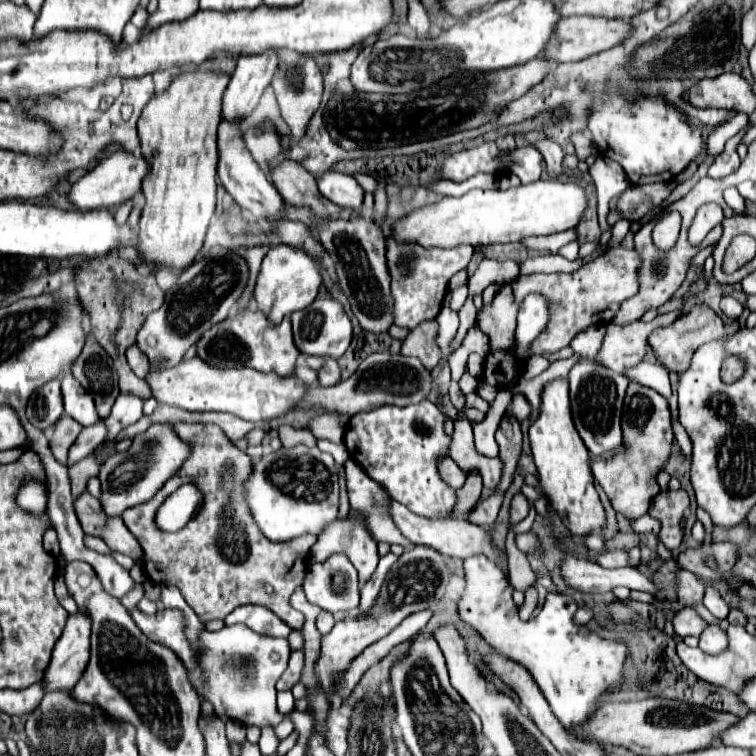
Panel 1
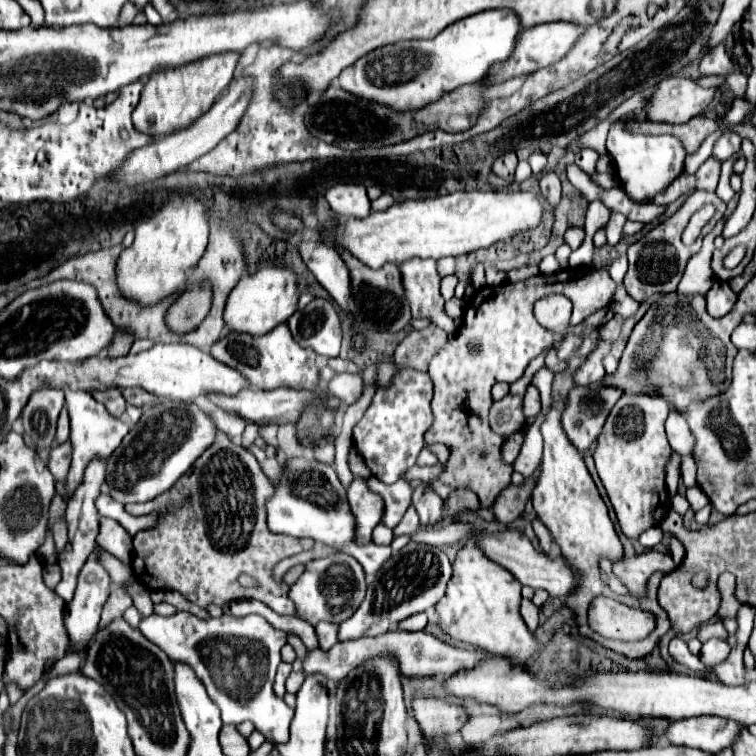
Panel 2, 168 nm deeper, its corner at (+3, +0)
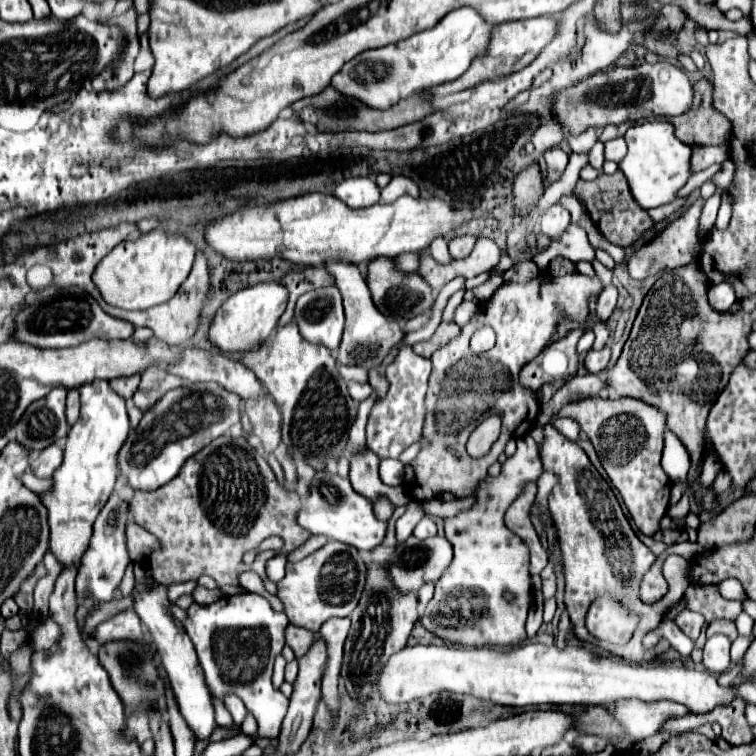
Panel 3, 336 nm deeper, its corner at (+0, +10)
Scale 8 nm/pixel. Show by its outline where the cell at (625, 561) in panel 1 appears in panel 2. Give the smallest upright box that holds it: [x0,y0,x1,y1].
[613,550,675,596]

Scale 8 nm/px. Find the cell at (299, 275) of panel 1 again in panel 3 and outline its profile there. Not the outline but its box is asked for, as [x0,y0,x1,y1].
[208,280,286,352]

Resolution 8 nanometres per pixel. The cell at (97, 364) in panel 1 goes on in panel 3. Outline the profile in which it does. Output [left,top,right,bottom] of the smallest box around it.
[110,374,140,398]

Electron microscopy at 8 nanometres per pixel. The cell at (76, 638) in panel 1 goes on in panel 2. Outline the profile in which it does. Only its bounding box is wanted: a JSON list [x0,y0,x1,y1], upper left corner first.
[65,554,111,652]

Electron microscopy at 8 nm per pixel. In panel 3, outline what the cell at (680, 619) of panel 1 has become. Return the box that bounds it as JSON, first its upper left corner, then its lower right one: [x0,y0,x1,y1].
[708,620,738,640]

